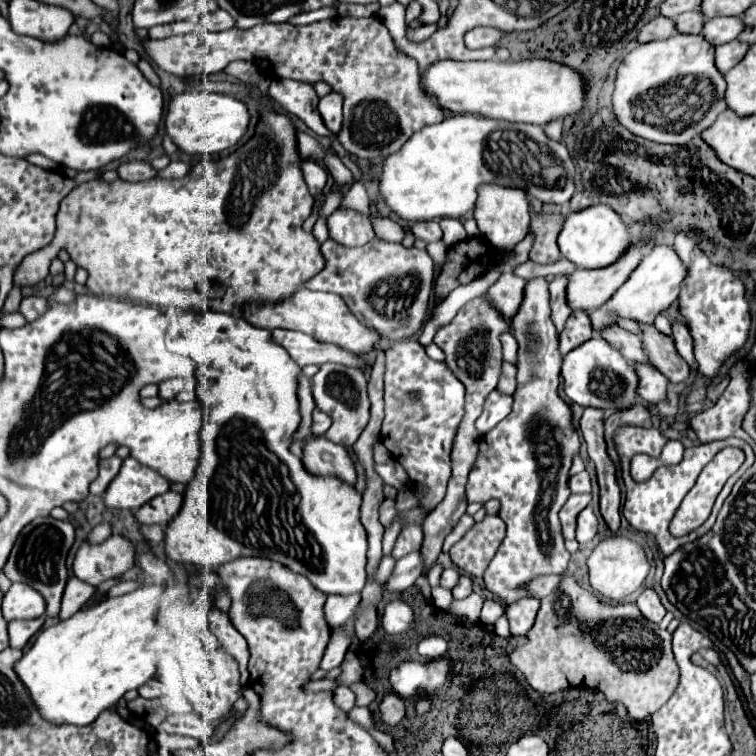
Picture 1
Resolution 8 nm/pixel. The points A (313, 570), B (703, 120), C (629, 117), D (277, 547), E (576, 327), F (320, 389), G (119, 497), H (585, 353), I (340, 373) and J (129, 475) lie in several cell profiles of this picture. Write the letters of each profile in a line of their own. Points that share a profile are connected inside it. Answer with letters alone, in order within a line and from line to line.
A D
B C
E
F I
G J
H

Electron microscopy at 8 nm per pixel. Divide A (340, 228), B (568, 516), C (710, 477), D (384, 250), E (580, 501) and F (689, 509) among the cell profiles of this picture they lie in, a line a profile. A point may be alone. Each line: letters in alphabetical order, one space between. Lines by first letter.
A
B E
C F
D

